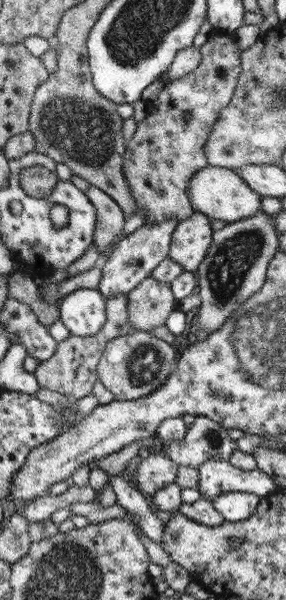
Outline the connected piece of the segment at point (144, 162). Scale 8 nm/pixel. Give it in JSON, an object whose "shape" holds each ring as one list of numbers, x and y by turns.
{"shape":[[211,35,199,51,199,67,163,85,157,99,147,103,149,109,145,121,137,123,137,131,127,141,129,149,125,151,123,169,137,203,141,203,141,209,149,211,147,223,165,217,179,217,179,221,183,221,195,213,195,207,191,205,193,199,189,195,189,181,209,165,205,145,221,117,221,111,227,109,235,97,237,79,241,75,237,43,229,37]]}

